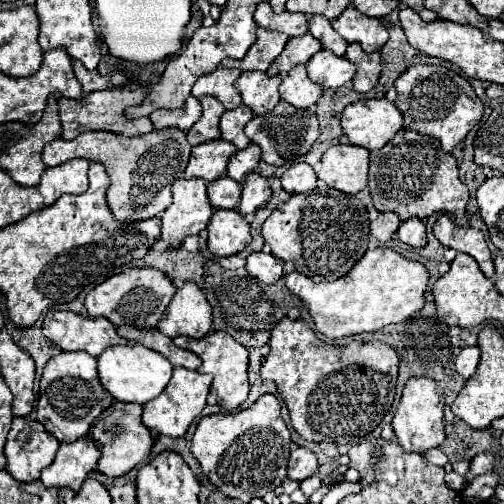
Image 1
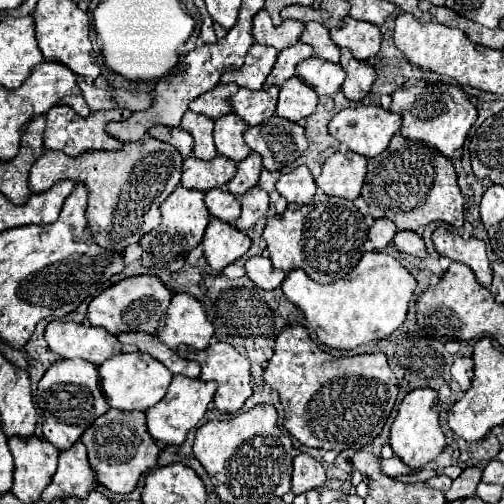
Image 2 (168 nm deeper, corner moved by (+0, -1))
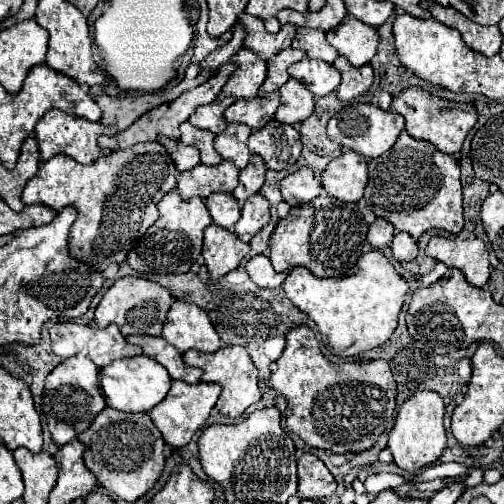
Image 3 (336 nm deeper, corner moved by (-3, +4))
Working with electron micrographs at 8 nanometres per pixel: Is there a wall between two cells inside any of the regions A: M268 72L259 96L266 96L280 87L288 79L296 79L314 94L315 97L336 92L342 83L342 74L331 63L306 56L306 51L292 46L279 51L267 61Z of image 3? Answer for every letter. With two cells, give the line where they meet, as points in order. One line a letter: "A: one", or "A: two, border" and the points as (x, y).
A: two, border (305, 56), (294, 62), (287, 69), (287, 73), (291, 77)

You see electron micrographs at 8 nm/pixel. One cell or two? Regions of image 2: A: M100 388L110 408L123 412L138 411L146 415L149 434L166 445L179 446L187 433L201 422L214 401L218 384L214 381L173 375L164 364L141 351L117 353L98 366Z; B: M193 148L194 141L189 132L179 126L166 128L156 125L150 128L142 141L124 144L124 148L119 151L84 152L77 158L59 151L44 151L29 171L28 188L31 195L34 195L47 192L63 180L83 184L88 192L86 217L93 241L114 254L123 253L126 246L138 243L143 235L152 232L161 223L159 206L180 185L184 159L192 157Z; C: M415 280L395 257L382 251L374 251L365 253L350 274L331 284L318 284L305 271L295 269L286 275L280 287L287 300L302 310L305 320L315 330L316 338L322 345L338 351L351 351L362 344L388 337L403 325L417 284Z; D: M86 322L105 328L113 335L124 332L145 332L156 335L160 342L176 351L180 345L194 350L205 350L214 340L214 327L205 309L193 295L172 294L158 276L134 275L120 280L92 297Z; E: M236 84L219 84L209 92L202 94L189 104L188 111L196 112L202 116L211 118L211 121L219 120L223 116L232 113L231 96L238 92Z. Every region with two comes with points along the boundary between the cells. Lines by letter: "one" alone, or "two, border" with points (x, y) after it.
A: two, border (173, 375), (162, 398), (143, 412)
B: two, border (147, 136), (152, 136), (172, 145), (183, 159)
C: one
D: two, border (173, 294), (169, 305), (158, 323), (156, 334)
E: one

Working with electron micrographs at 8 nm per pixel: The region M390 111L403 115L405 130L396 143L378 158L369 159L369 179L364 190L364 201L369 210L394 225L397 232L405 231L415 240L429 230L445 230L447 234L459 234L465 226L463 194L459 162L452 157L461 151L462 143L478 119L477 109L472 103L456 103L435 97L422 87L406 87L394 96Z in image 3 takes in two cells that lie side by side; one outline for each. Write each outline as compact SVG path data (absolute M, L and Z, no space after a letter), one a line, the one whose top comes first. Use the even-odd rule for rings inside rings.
M406 87L394 96L390 111L403 115L405 131L414 139L432 143L445 155L461 151L462 143L478 119L477 109L472 103L456 103L442 97L435 97L422 87Z
M401 131L396 143L378 158L369 159L369 179L364 201L369 210L394 225L397 232L405 231L415 240L429 230L445 230L459 234L465 226L463 194L459 162L445 155L436 146Z

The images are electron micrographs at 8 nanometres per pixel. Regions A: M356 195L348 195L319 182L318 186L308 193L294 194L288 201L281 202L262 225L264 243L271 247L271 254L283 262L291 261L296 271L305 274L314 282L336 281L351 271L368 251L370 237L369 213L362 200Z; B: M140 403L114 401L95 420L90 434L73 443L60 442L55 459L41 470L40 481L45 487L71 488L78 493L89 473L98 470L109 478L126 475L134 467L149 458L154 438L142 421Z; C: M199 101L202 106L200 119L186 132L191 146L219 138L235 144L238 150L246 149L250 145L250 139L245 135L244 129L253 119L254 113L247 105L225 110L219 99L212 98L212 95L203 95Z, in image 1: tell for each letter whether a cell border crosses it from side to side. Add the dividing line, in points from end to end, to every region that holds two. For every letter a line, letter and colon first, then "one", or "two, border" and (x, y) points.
A: one
B: two, border (90, 434), (90, 438), (100, 450), (97, 468)
C: two, border (226, 110), (219, 120), (221, 137)

